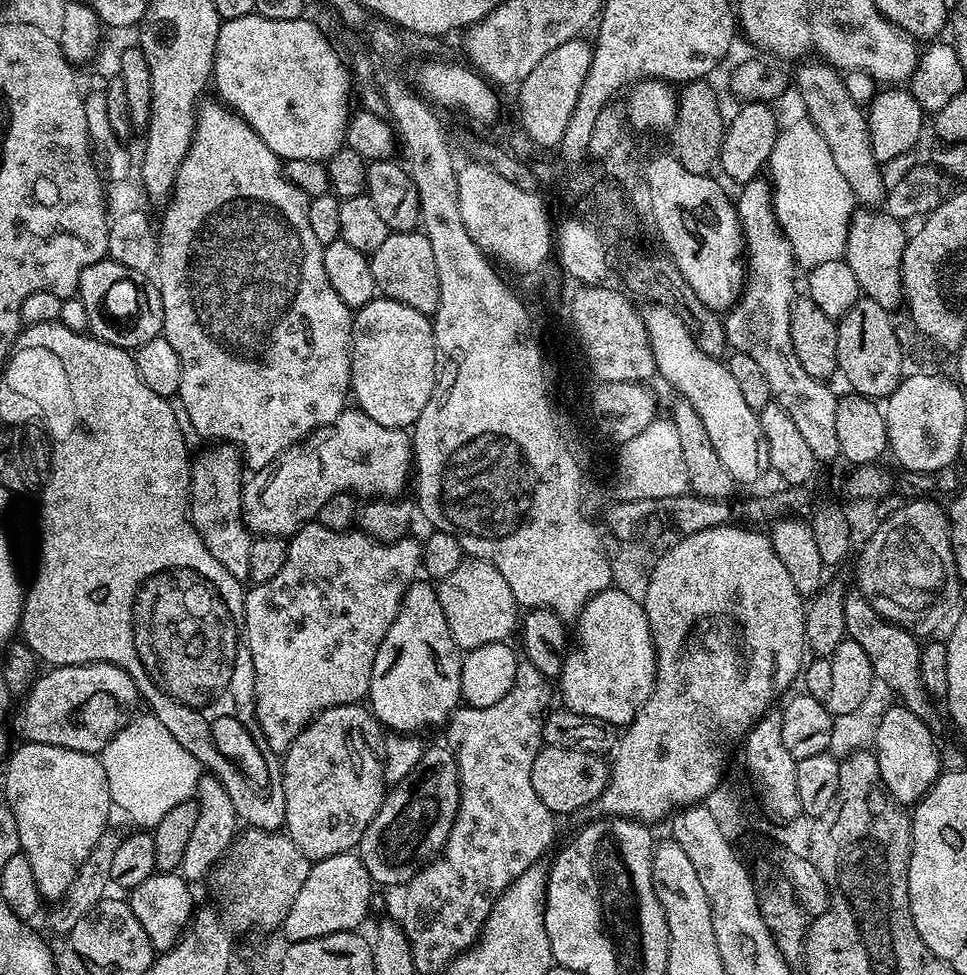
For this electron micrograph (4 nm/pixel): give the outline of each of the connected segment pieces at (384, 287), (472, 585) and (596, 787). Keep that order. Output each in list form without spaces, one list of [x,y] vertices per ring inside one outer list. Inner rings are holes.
[[[423,231],[389,232],[386,242],[382,242],[378,250],[371,252],[370,270],[374,270],[376,290],[383,299],[402,302],[402,306],[410,306],[410,310],[418,310],[423,316],[435,317],[440,301],[438,265],[434,263],[434,250],[430,247],[430,238],[426,238]]]
[[[465,558],[458,570],[446,579],[439,581],[436,588],[438,602],[442,602],[442,614],[446,614],[446,626],[450,626],[450,634],[456,647],[461,650],[471,650],[487,644],[498,644],[509,639],[508,635],[515,633],[518,628],[518,605],[510,586],[506,586],[506,578],[490,562]]]
[[[544,746],[538,758],[534,758],[534,794],[538,794],[538,798],[542,798],[544,805],[554,814],[576,812],[599,801],[602,790],[606,790],[608,785],[609,771],[609,761],[603,755],[562,746]]]

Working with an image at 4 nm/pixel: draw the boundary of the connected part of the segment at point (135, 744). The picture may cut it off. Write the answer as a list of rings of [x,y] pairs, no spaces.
[[[137,715],[128,721],[121,731],[107,744],[100,754],[103,769],[106,770],[107,785],[113,805],[128,814],[142,828],[153,828],[162,820],[166,812],[193,797],[198,780],[202,775],[202,766],[192,754],[174,736],[156,716]]]

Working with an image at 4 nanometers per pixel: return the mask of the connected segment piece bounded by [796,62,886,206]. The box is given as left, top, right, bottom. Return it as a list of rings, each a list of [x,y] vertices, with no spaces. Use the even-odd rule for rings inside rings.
[[[804,62],[800,66],[796,72],[796,88],[804,103],[803,115],[816,127],[818,134],[822,134],[826,146],[830,146],[830,154],[834,154],[834,162],[842,173],[842,178],[846,178],[857,205],[883,205],[886,200],[886,183],[884,184],[884,176],[880,173],[881,161],[876,160],[872,153],[865,109],[850,98],[844,85],[844,76],[832,65]]]

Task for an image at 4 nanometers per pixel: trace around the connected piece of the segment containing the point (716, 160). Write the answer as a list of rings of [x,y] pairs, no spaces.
[[[707,79],[689,80],[679,89],[676,101],[676,120],[673,122],[672,148],[670,154],[690,174],[709,175],[720,163],[722,138],[726,127],[726,116],[720,113],[720,100]]]

